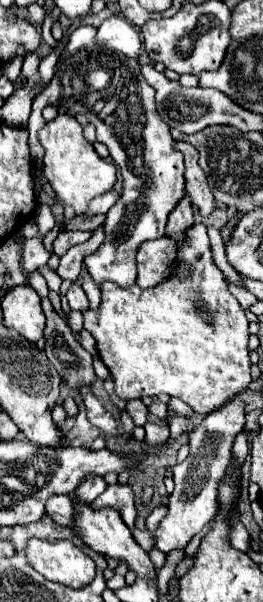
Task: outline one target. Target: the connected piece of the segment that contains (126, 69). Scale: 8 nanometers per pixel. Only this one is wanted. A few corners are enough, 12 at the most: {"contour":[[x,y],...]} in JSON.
{"contour":[[80,26],[28,122],[66,106],[94,124],[122,174],[98,286],[136,282],[136,252],[186,196],[182,154],[138,60]]}

